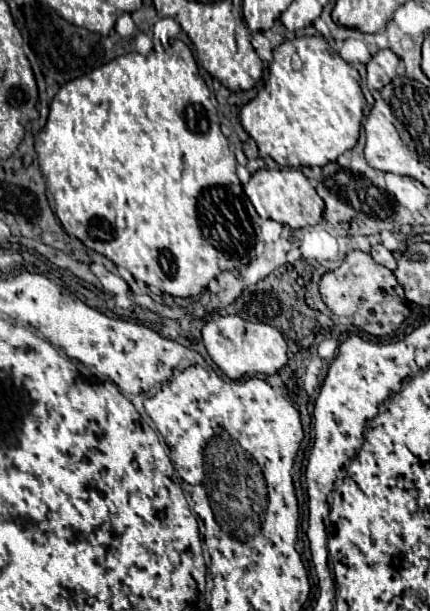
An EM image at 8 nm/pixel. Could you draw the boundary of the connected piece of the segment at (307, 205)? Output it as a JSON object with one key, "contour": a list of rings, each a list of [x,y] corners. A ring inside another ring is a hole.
{"contour":[[[259,169],[251,175],[243,189],[260,217],[261,209],[269,213],[269,217],[263,219],[273,219],[277,223],[289,225],[291,229],[317,225],[323,219],[325,203],[299,169]]]}

